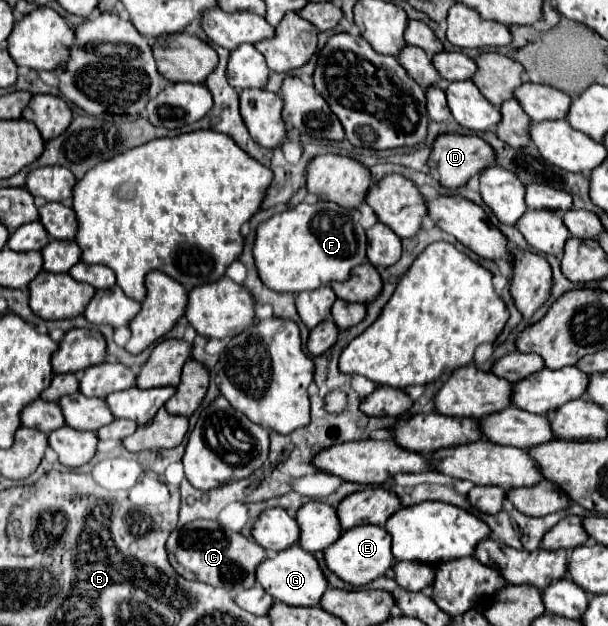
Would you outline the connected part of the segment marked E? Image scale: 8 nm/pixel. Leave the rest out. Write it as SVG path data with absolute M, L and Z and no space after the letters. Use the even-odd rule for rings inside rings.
M378 525L352 527L352 529L344 531L338 537L338 541L334 541L330 547L324 549L324 563L344 583L348 583L352 587L362 587L366 583L374 581L376 577L384 575L392 567L394 557L390 551L390 535Z

